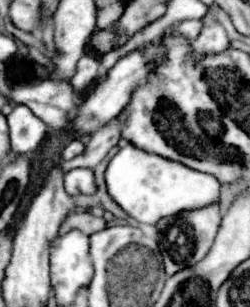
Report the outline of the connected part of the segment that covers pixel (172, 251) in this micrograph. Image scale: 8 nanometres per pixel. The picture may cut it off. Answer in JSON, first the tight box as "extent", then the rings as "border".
{"extent":[157,203,221,275],"border":[[[213,203],[201,209],[191,209],[191,211],[181,211],[173,217],[165,217],[157,223],[159,229],[159,251],[163,255],[163,265],[167,275],[177,273],[179,269],[185,269],[189,265],[195,265],[205,257],[205,253],[211,249],[213,239],[217,235],[221,223],[221,205]]]}

